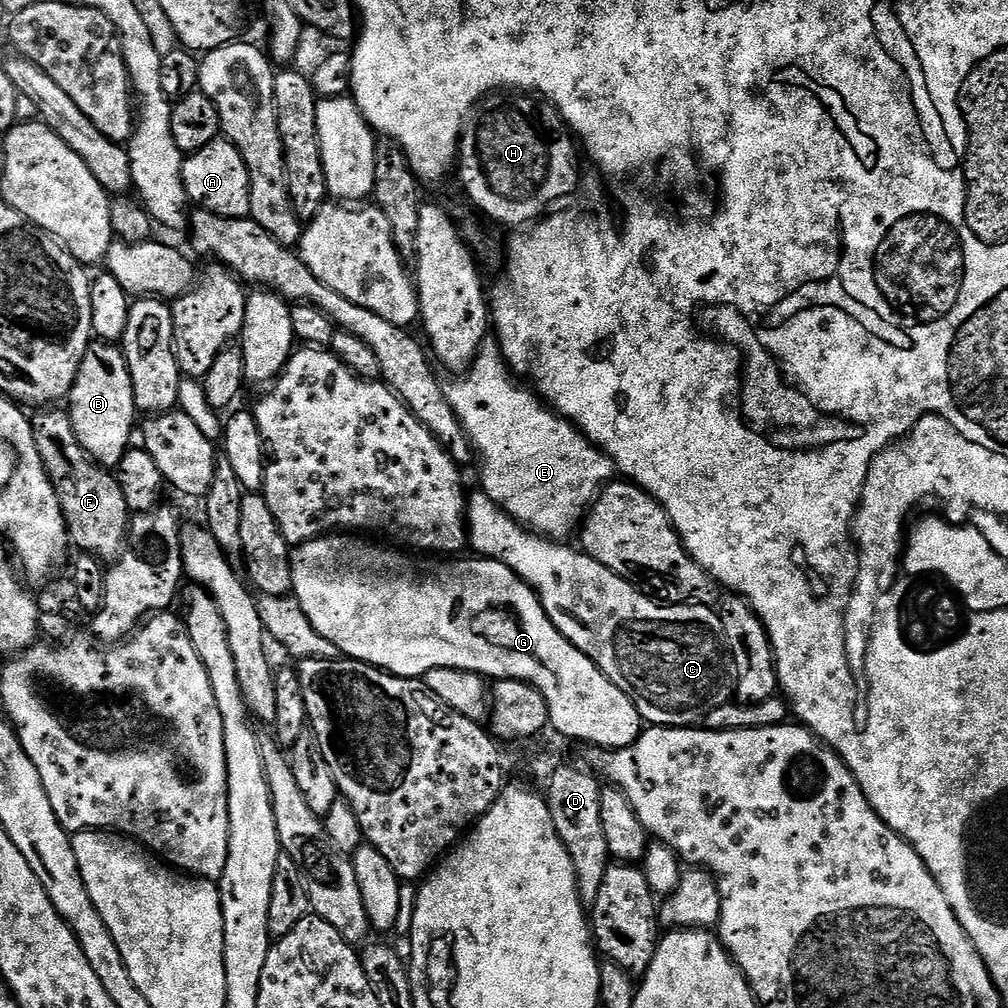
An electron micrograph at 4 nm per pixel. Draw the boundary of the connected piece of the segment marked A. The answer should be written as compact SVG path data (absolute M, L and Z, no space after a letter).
M223 138L202 146L202 150L185 155L182 166L182 182L189 201L197 209L213 212L227 220L243 220L251 217L250 174L242 154Z

